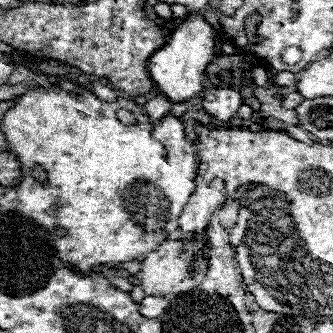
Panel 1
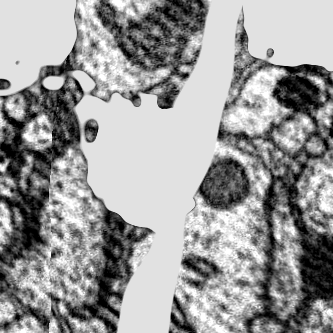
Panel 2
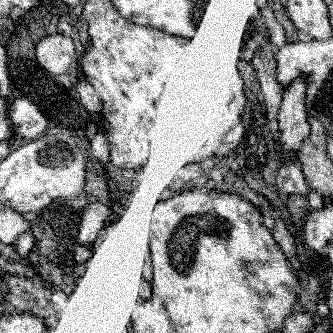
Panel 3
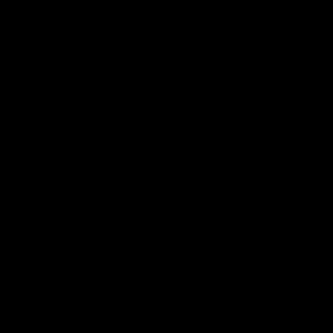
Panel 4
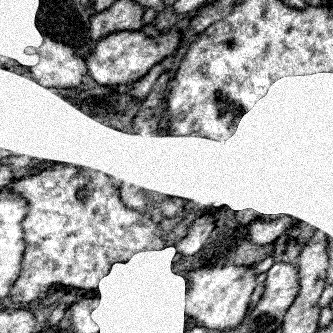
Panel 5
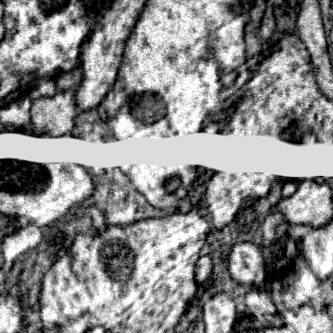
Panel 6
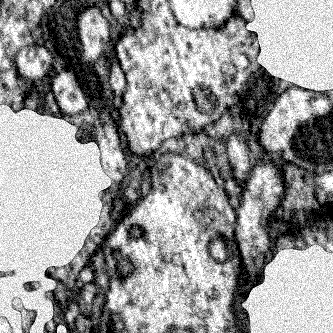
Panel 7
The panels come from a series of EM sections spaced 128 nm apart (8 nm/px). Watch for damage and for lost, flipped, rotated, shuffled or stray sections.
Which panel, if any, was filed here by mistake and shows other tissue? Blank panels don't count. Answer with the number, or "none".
none

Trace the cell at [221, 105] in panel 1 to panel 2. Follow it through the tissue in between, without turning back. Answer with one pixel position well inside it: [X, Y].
[38, 135]

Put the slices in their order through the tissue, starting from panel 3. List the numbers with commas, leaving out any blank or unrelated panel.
3, 5, 7, 6, 2, 1

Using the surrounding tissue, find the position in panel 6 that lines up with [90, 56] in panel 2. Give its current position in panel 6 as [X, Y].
[175, 279]

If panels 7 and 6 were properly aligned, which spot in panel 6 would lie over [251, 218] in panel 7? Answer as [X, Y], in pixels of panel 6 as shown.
[94, 88]

